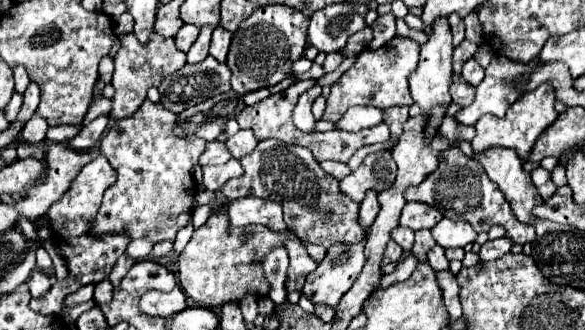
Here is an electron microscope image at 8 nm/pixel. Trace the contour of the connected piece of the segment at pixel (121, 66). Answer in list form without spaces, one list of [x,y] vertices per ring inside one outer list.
[[[128,33],[122,37],[122,47],[116,53],[114,63],[116,63],[116,69],[114,69],[112,85],[114,85],[116,93],[114,93],[114,109],[112,109],[110,117],[124,119],[138,111],[138,107],[146,99],[146,91],[150,87],[158,87],[164,77],[178,71],[186,63],[186,55],[176,49],[174,39],[164,39],[158,33],[154,33],[148,45],[138,45],[138,39],[134,37],[134,33]]]

